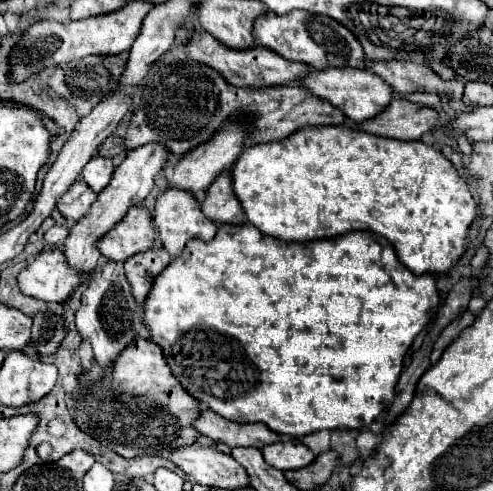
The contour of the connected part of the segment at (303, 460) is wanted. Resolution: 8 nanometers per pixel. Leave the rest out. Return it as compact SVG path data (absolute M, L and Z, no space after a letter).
M282 440L282 442L274 442L274 444L266 444L262 448L262 454L270 466L274 466L282 472L304 468L316 458L304 444L300 444L296 440Z

